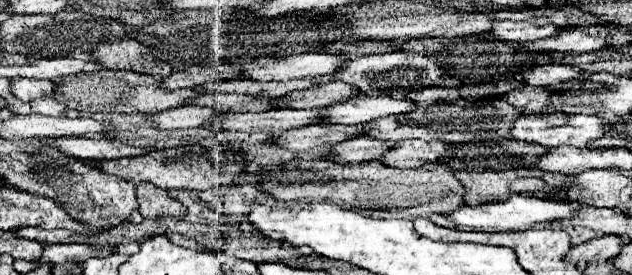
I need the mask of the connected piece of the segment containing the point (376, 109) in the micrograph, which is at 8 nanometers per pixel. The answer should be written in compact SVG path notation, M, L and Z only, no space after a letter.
M357 96L347 102L331 104L323 110L319 110L319 122L317 124L345 124L345 126L357 126L365 124L377 118L385 116L399 116L415 108L413 102L407 100L395 100L391 96L371 98L371 96Z

